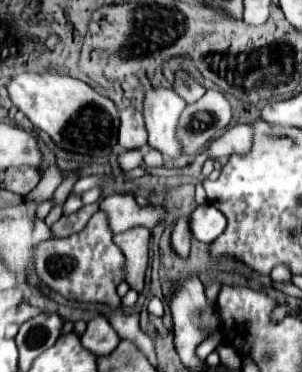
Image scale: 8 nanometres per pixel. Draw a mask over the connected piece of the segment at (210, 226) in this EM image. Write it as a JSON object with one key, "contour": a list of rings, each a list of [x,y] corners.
{"contour":[[[199,204],[189,218],[189,228],[193,238],[197,238],[199,242],[213,242],[227,226],[225,216],[213,206],[213,204]]]}

